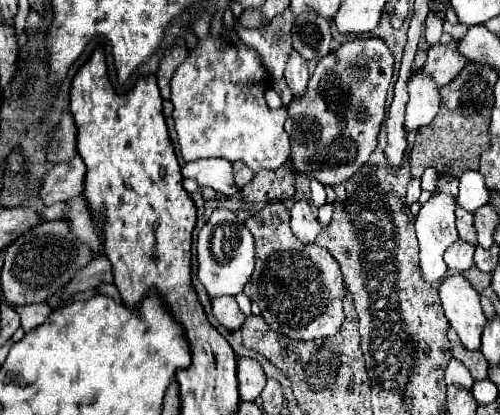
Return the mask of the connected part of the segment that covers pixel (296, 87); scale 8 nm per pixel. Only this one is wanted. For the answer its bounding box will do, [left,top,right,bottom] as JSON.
[285,52,309,98]

